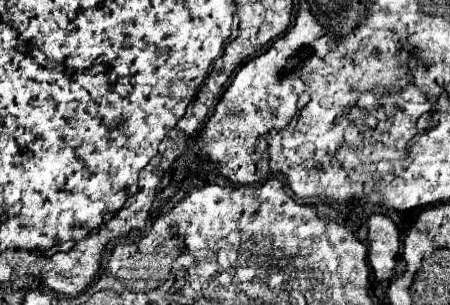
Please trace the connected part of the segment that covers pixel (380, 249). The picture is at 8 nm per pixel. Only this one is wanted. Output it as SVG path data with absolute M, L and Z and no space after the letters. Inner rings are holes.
M373 214L369 218L369 264L377 282L397 274L397 254L399 232L395 224L383 214Z

